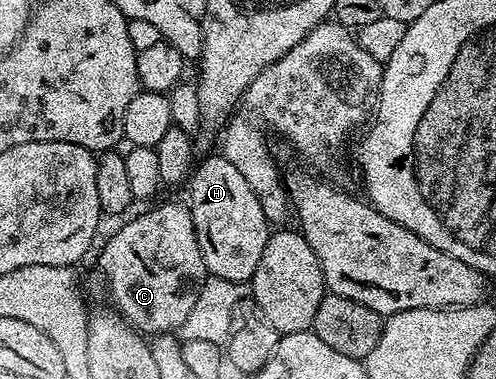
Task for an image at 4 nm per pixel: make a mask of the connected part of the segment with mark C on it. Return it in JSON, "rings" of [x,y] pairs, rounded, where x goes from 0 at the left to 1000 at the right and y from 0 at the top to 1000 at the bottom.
{"rings":[[[373,536],[327,538],[321,549],[286,559],[272,580],[258,583],[208,649],[206,668],[198,675],[198,707],[214,736],[216,765],[222,768],[220,799],[264,865],[274,865],[288,881],[343,881],[365,868],[419,731],[411,681],[403,670],[403,639],[395,628],[395,596]]]}

